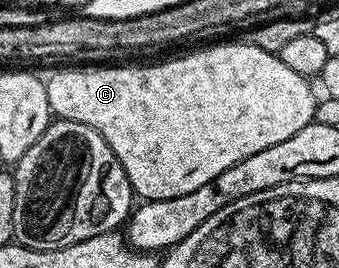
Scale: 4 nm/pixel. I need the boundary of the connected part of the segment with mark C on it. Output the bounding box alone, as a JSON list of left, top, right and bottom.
[46,41,317,200]

